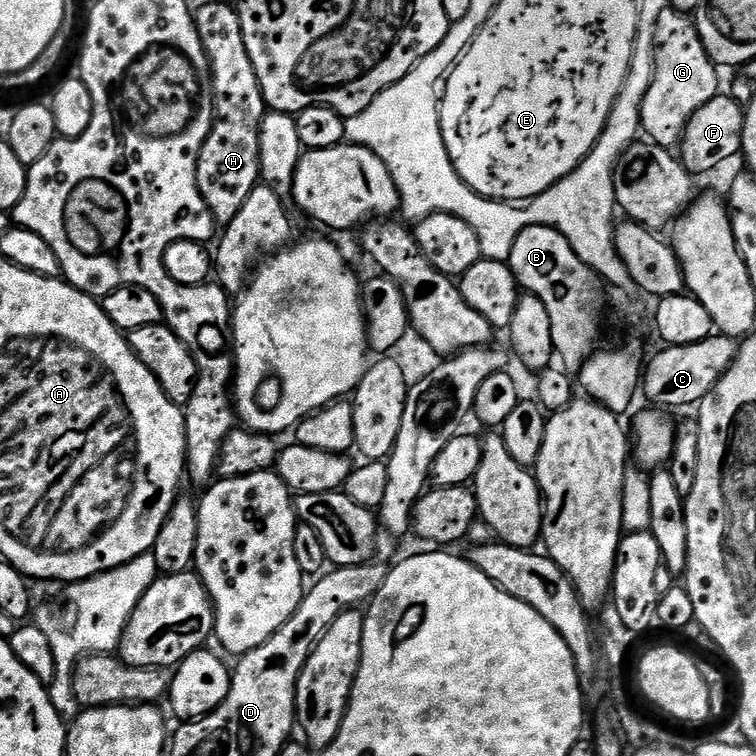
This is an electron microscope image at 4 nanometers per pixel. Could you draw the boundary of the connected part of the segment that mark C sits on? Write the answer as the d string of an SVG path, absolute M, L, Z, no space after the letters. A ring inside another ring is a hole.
M713 334L702 342L694 342L686 346L661 347L661 352L649 364L647 361L643 369L643 395L648 395L656 403L653 405L663 406L668 410L684 408L687 404L699 405L734 362L737 347L737 341L733 337L723 334Z

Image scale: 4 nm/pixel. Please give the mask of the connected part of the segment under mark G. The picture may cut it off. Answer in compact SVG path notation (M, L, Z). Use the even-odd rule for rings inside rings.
M671 6L662 10L654 29L655 36L654 78L650 90L646 90L646 98L642 98L640 126L651 143L672 150L684 139L690 118L721 91L720 76L716 73L719 72L717 64L710 58L698 34L695 19L689 13Z

